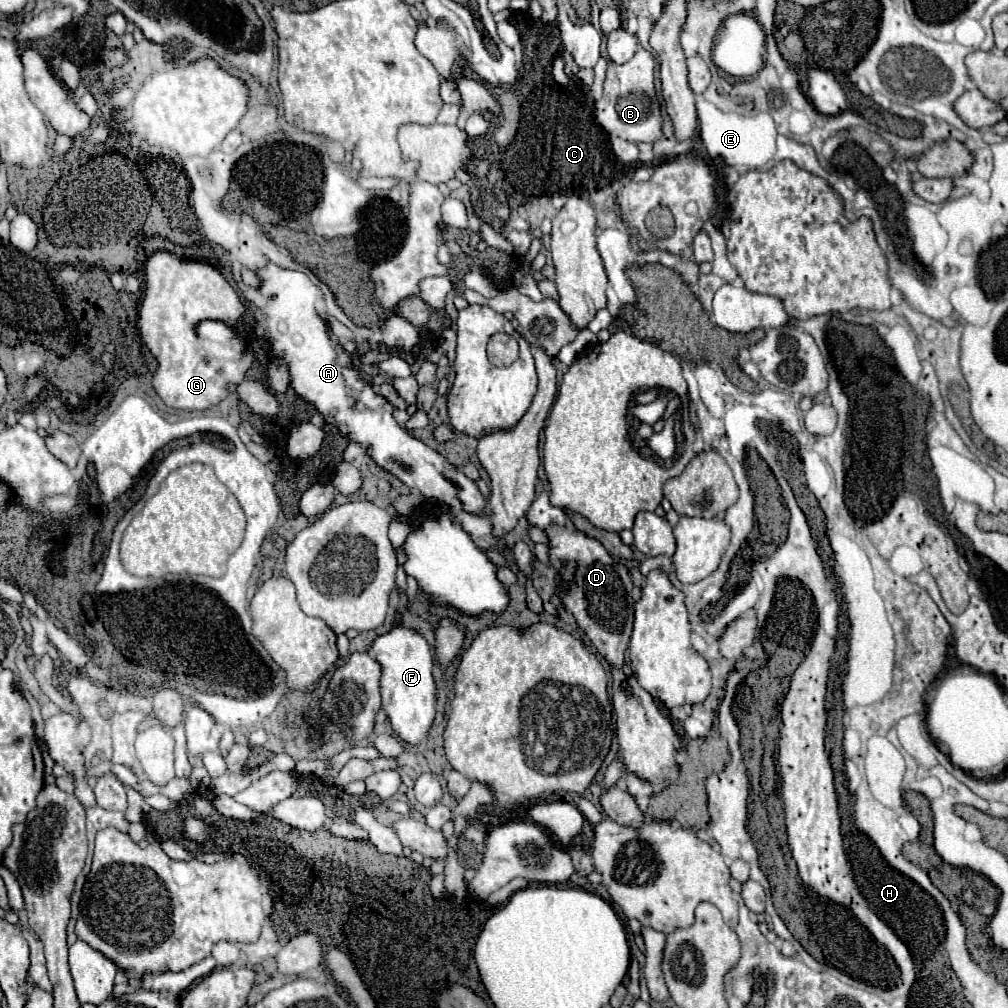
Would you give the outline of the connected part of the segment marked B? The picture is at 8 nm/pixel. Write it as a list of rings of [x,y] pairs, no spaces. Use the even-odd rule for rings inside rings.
[[[638,49],[624,65],[616,65],[614,61],[608,65],[604,95],[594,104],[596,122],[608,135],[622,137],[632,143],[656,143],[662,139],[662,113],[660,103],[656,103],[654,63],[656,61],[650,51]]]

